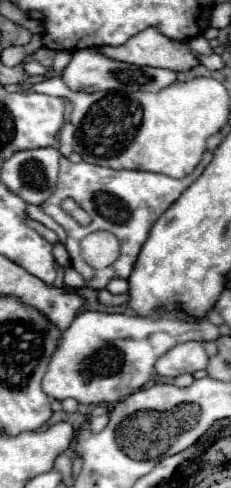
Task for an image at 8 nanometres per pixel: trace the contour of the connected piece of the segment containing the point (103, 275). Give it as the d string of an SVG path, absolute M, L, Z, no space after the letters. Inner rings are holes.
M207 151L201 159L201 163L195 167L195 171L183 179L173 179L161 173L147 173L147 171L117 171L111 167L99 167L99 165L91 165L91 163L73 163L67 157L61 157L61 169L59 169L59 181L57 181L57 189L55 193L47 199L47 203L43 203L43 211L47 215L51 215L67 233L67 241L65 241L65 249L71 257L71 265L83 275L87 287L91 289L103 289L107 287L107 283L111 279L127 279L133 263L147 239L147 233L151 229L151 225L165 213L165 209L175 203L179 199L179 195L203 173L203 169L209 165L213 153ZM63 199L73 199L85 213L89 213L91 223L87 227L79 225L71 215L67 215L67 211L63 211L61 203ZM93 231L109 231L113 233L119 243L121 243L121 255L119 259L105 267L105 269L93 269L91 265L87 265L81 259L81 239Z

